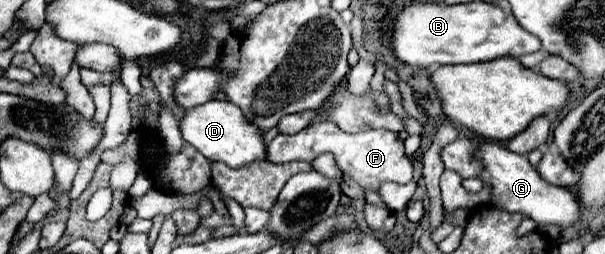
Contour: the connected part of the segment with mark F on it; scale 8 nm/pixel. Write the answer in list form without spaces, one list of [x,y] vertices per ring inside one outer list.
[[[318,121],[294,135],[276,135],[268,143],[268,161],[306,161],[312,163],[318,155],[332,153],[342,175],[350,175],[364,191],[378,191],[382,183],[408,183],[412,181],[412,163],[404,155],[404,143],[396,133],[386,129],[366,129],[360,133],[344,133],[330,121]]]

